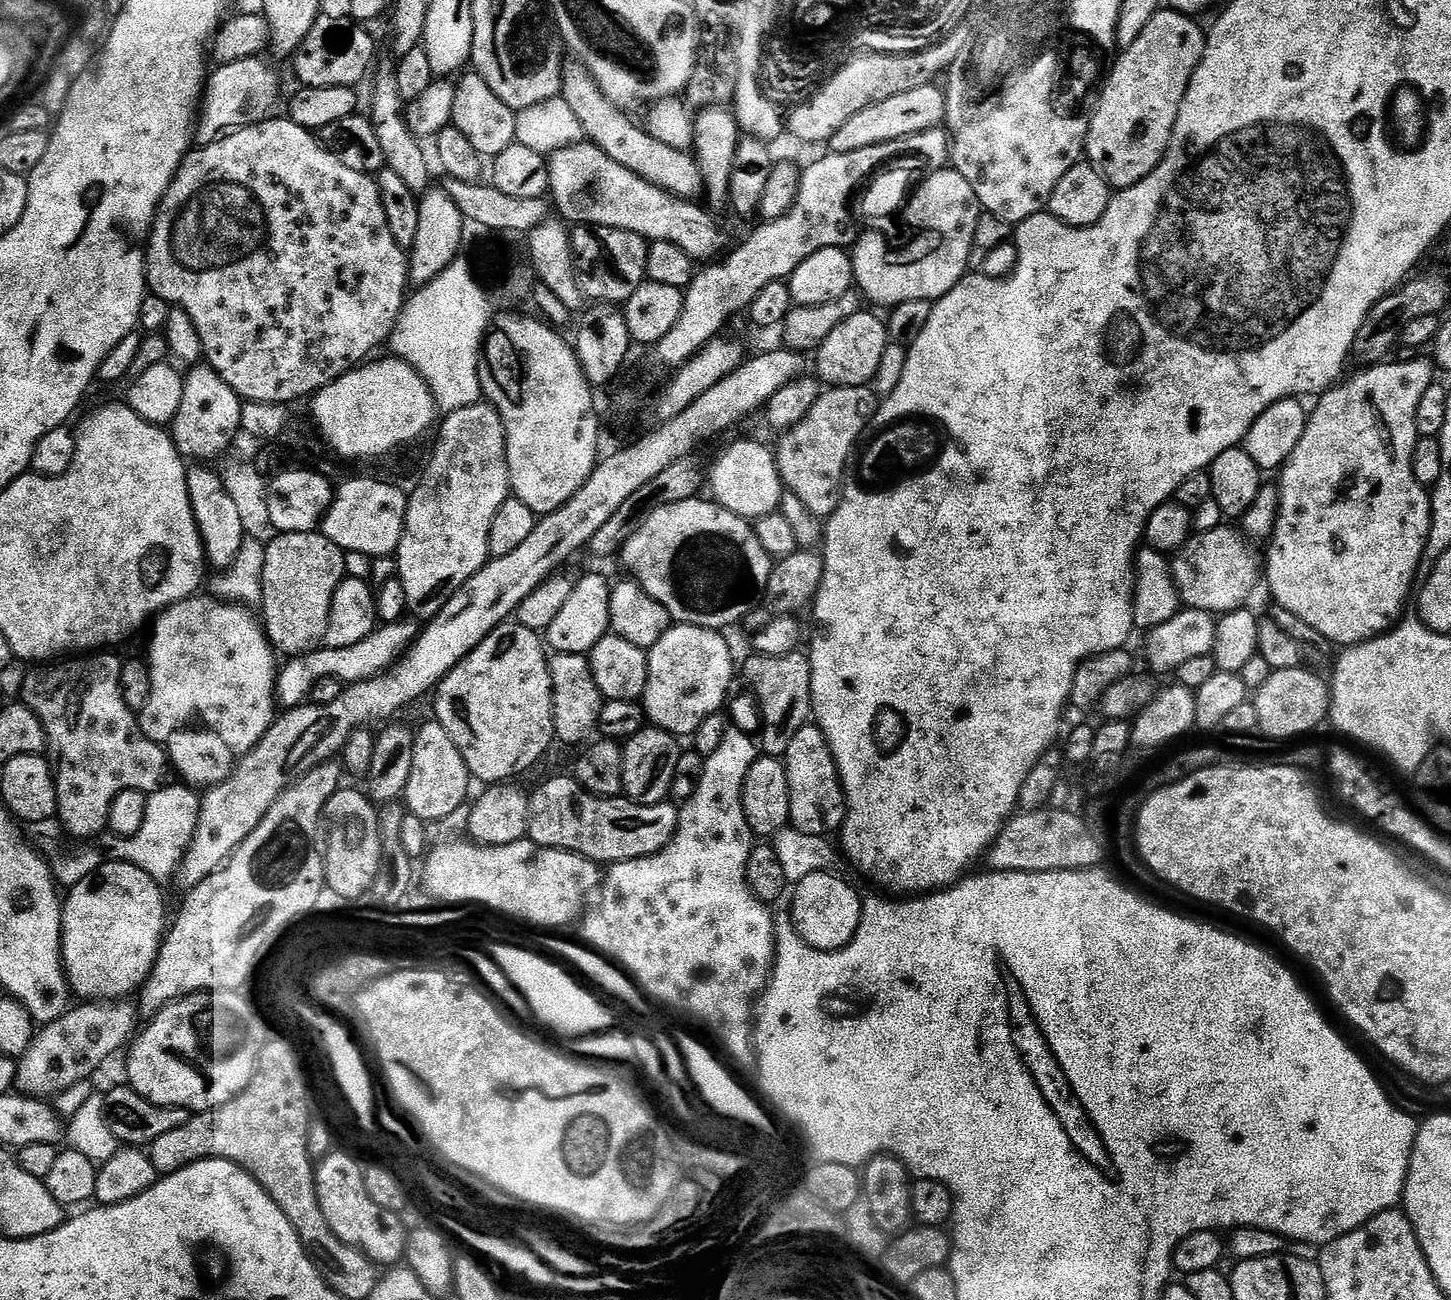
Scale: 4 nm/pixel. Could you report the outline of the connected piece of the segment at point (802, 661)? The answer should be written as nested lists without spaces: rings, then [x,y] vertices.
[[[803,651],[789,656],[752,654],[744,664],[747,691],[756,700],[762,727],[758,732],[758,748],[765,756],[783,757],[790,738],[809,723],[812,716],[812,661]]]

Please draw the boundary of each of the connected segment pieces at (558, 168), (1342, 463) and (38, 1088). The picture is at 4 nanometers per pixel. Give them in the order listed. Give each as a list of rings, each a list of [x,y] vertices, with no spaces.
[[[591,142],[568,144],[563,147],[548,160],[548,192],[555,211],[557,208],[565,216],[563,217],[565,221],[573,220],[571,223],[576,226],[597,224],[626,230],[643,236],[649,242],[654,240],[674,242],[674,246],[682,246],[682,250],[686,250],[686,254],[690,254],[697,262],[713,259],[711,256],[720,248],[720,230],[712,222],[707,207],[699,208],[699,203],[671,196],[666,190],[638,178],[638,174],[626,170],[626,166],[618,166],[614,158],[607,156],[602,149]]]
[[[1410,359],[1408,362],[1379,362],[1365,367],[1365,372],[1352,376],[1348,381],[1337,383],[1319,397],[1316,409],[1311,409],[1308,417],[1308,425],[1294,450],[1290,454],[1288,463],[1279,473],[1280,484],[1280,513],[1275,517],[1274,533],[1276,532],[1276,546],[1274,558],[1270,564],[1270,572],[1266,574],[1266,584],[1272,587],[1272,596],[1279,607],[1290,610],[1290,614],[1298,614],[1306,626],[1314,626],[1318,634],[1322,634],[1334,646],[1351,646],[1353,644],[1365,644],[1367,640],[1375,640],[1376,637],[1391,632],[1398,621],[1405,615],[1404,603],[1412,592],[1412,583],[1416,580],[1416,571],[1424,560],[1424,551],[1430,545],[1432,535],[1432,498],[1429,489],[1414,478],[1412,459],[1416,449],[1416,415],[1418,414],[1418,398],[1426,392],[1426,386],[1434,382],[1431,359]]]
[[[88,1002],[80,1007],[84,1008],[69,1007],[64,1015],[43,1025],[33,1035],[28,1049],[16,1065],[14,1088],[17,1093],[33,1098],[55,1097],[80,1080],[94,1077],[92,1075],[120,1047],[123,1049],[129,1043],[133,1032],[132,1008],[128,1002],[112,1002],[107,1006],[100,1002]]]

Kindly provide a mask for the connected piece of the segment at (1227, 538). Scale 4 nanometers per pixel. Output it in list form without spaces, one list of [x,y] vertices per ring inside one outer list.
[[[1219,526],[1212,531],[1205,531],[1200,537],[1200,545],[1192,556],[1192,568],[1196,577],[1192,580],[1192,592],[1185,591],[1182,596],[1183,603],[1188,608],[1197,608],[1199,612],[1223,614],[1225,612],[1239,612],[1252,596],[1256,583],[1261,583],[1262,570],[1252,553],[1252,548],[1235,532],[1227,526]]]

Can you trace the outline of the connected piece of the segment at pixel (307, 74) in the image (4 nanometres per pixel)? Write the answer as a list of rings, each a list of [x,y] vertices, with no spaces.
[[[321,14],[310,26],[310,34],[294,53],[296,60],[296,76],[305,88],[321,88],[322,86],[342,86],[356,88],[359,80],[368,72],[372,59],[376,56],[376,44],[367,32],[363,23],[357,22],[347,15],[328,16]]]

